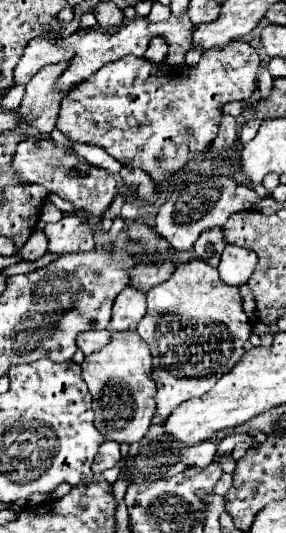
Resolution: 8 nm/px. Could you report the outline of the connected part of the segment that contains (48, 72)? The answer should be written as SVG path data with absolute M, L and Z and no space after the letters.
M68 63L46 65L26 85L26 93L18 107L18 115L24 125L32 127L40 135L50 133L58 119L58 107L64 93L56 93L52 85L56 83L56 77L60 77L60 73L66 69L66 65Z

